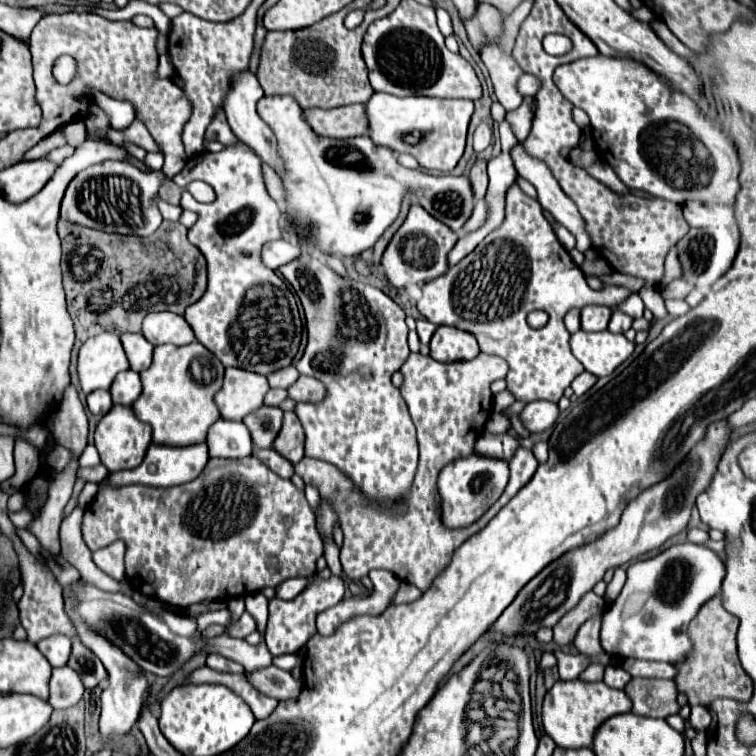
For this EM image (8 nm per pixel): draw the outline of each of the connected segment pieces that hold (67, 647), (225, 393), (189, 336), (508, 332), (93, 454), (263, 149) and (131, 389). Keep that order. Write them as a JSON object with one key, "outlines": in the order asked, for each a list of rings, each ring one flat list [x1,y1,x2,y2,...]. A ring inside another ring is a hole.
{"outlines":[[[54,635,54,637,46,637,36,645,42,655,50,661,52,667,64,667,70,659,70,651,72,651,72,643,68,637,62,635]],[[228,367,224,385,216,393,214,401,224,419,242,421,246,415,264,405,264,397,268,391,270,385,266,377,238,367]],[[170,311,148,313,142,323,142,333,152,345,162,345,162,343,186,345,196,341,188,321,182,315,174,315]],[[516,183,506,193,506,219,496,233,490,233,470,255,466,255,458,265,450,267,448,273,428,281,422,287,422,299,418,301,418,311,432,321,434,325,450,325,462,331,468,331,476,337,480,351,498,355,508,361,510,371,506,375,508,389,516,395,518,401,536,401,546,399,558,403,564,395,564,389,572,383,576,375,584,371,580,361,570,351,570,333,564,327,564,315,570,309,582,309,590,305,616,305,624,301,630,291,624,287,606,285,602,291,588,287,582,269,572,261,564,245,554,235,550,223,546,221,542,207,536,199,528,197],[542,309,550,315,548,323,542,329,532,329,526,323,530,311]],[[86,445,86,449,80,455,80,467,96,467,100,465,100,455,94,445]],[[246,73,246,77,238,77,238,81,234,81,234,89,230,89,230,97,226,97,226,109,224,109,224,113,226,113,228,125,232,127,234,135,236,135,242,143,250,145,250,149,252,149,266,165,270,165,280,177,284,177,284,161,282,161,282,157,280,157,280,153,278,153,278,145,276,145,274,131,272,131,270,125,266,125,266,123,260,119,260,115,256,113,256,103,258,103,258,99,262,99,262,97,264,97,264,93,262,93,262,87,260,87,256,75,254,75,254,73]],[[132,369,118,373,118,377,114,379,114,383,110,387,110,393,112,393,112,401,114,403,132,405,142,393,140,375,136,371,132,371]]]}

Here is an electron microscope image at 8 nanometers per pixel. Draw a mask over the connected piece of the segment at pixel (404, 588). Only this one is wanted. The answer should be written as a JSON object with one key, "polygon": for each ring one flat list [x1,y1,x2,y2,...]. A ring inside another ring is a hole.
{"polygon":[[402,583,392,603,408,603,408,601,414,601,414,599,418,599,420,595,422,595,422,591,420,591,418,587,412,587,410,583]]}

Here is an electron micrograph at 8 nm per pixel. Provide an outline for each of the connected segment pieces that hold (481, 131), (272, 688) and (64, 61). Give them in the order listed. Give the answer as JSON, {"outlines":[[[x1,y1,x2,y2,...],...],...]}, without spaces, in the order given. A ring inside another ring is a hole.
{"outlines":[[[480,123,480,127,474,132,473,135,473,148,476,152,481,152,490,145,490,137,492,137,492,129,488,123]],[[266,667,260,673,246,673,256,689,262,689,262,693,268,693,270,697,278,701,288,701,288,699,298,699,302,691,302,683,294,679,290,671,282,671,278,667]],[[60,57,56,63,54,63,54,77,62,83,62,85,68,85,74,77,76,77,76,71,78,71,78,65,72,57]]]}

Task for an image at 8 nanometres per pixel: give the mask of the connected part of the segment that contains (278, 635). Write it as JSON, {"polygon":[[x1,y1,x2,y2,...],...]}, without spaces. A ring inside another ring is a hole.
{"polygon":[[338,577,330,579,318,579,310,583,296,599,284,601,284,599,272,599,270,601,270,617,266,627,266,645,272,655,284,655,284,653,296,653,314,633,316,633,316,613,322,609,328,609,330,605,336,605,344,597,344,581]]}

